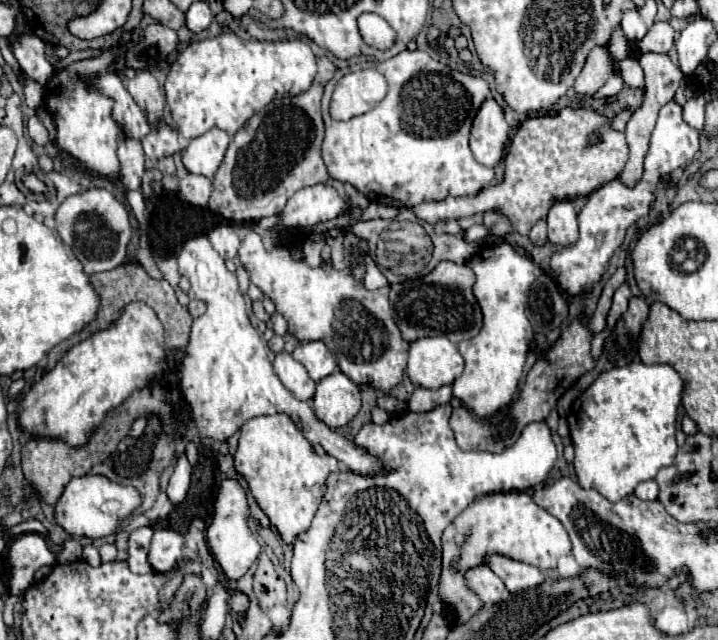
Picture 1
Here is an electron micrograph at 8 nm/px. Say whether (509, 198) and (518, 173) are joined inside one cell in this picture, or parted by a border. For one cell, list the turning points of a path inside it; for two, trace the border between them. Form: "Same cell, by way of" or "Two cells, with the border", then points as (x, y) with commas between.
Same cell, by way of (512, 198), (526, 185)

